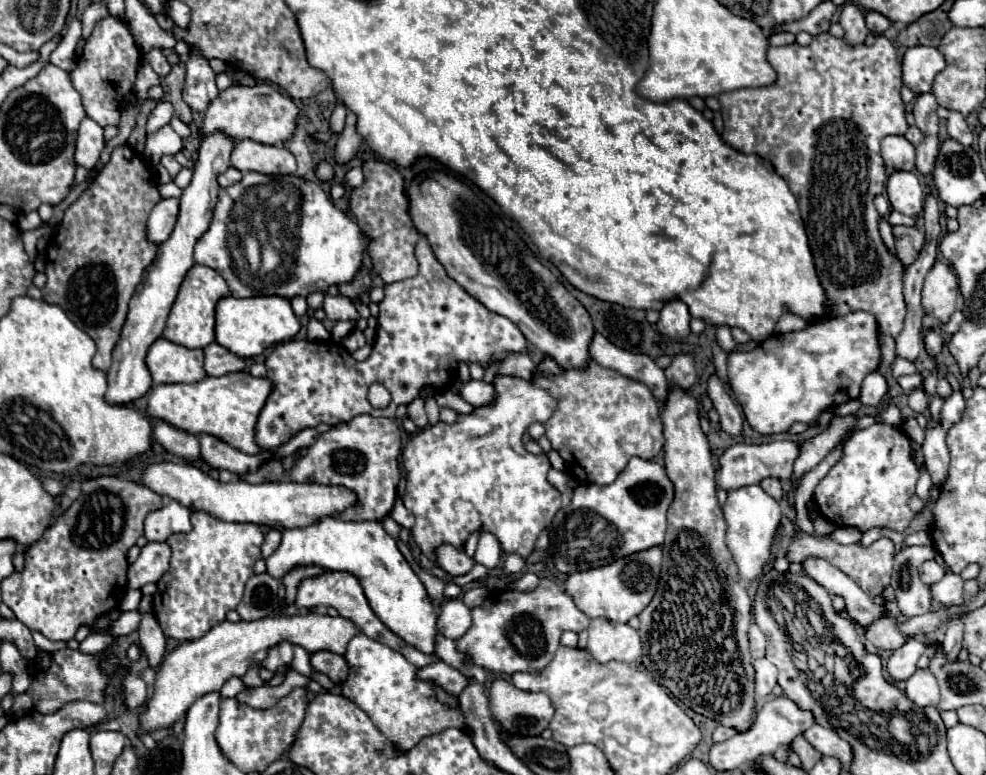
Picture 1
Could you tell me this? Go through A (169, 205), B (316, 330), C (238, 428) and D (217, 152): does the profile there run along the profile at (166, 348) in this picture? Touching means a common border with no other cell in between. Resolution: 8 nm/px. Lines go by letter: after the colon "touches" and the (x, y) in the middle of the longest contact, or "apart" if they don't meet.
A: apart
B: apart
C: touches (179, 382)
D: touches (146, 362)

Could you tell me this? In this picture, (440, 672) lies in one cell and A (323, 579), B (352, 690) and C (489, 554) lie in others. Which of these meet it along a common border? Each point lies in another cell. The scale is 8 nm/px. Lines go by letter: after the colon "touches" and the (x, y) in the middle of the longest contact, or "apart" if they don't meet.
A: touches (428, 663)
B: touches (434, 683)
C: apart

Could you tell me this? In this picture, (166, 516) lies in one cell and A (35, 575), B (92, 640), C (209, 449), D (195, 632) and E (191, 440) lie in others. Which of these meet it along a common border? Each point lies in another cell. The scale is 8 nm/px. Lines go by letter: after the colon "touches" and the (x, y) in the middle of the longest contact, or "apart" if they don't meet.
A: touches (148, 513)
B: apart
C: apart
D: touches (184, 532)
E: apart

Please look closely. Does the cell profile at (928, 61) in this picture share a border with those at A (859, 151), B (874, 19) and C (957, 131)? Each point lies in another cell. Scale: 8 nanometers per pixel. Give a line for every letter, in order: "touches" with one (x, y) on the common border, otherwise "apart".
A: touches (901, 70)
B: apart
C: apart

